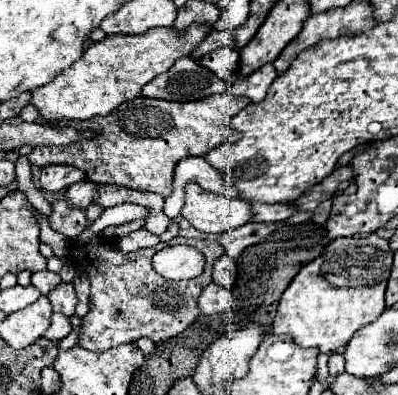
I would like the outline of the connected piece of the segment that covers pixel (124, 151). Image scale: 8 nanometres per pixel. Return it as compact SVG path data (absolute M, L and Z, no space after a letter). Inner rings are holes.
M230 92L208 96L194 102L172 102L136 96L124 102L108 116L92 120L60 120L50 126L76 126L76 130L100 130L96 138L84 138L76 146L36 146L28 160L32 166L68 164L82 170L92 182L108 182L140 192L156 192L168 196L172 192L174 166L184 156L202 156L222 142L232 142L238 132L230 126L230 118L248 104L248 98Z

